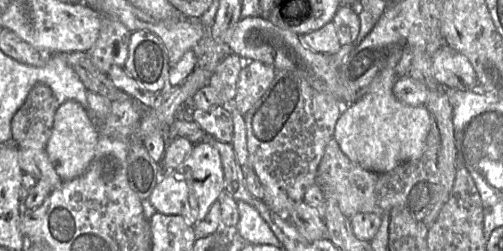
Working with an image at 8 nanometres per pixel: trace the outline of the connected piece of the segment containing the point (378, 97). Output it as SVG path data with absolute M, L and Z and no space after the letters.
M392 68L382 69L368 91L352 104L344 105L336 123L334 138L341 150L366 170L386 173L401 163L419 159L431 130L431 118L425 105L410 106L396 98L393 87L398 79Z

